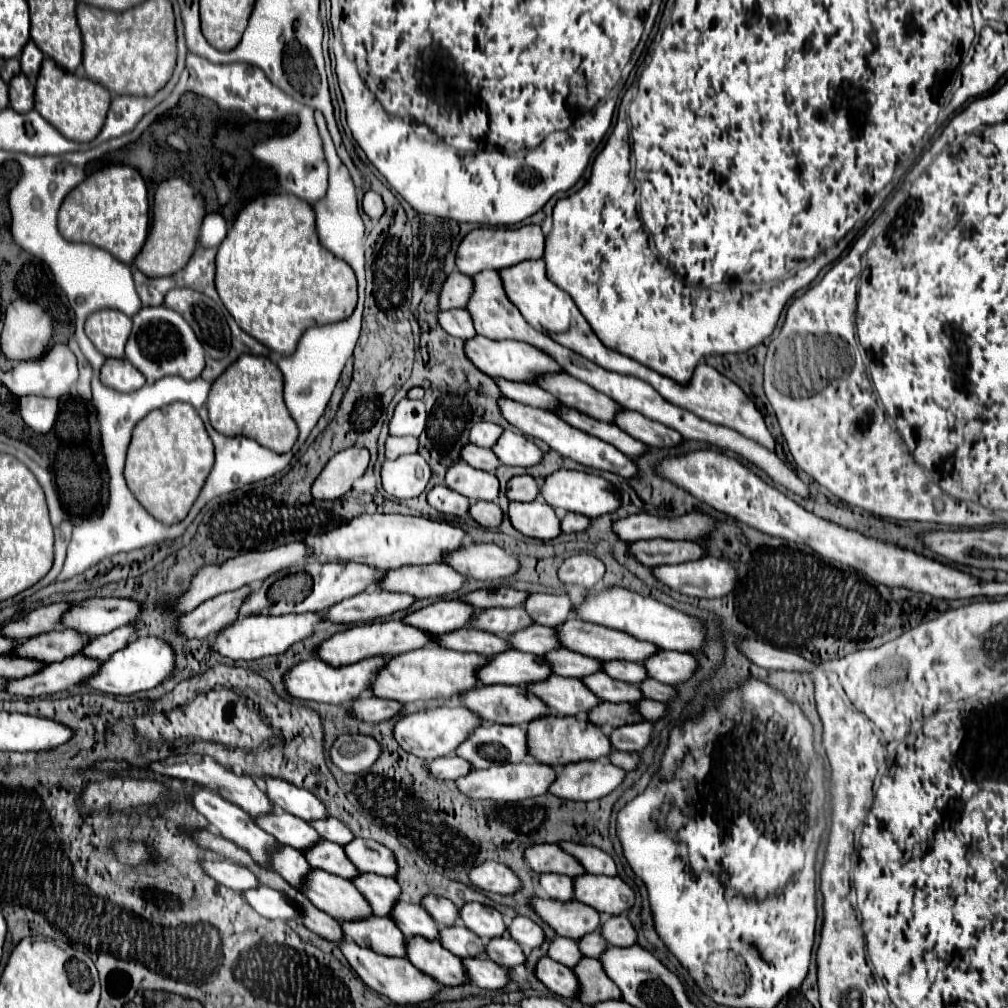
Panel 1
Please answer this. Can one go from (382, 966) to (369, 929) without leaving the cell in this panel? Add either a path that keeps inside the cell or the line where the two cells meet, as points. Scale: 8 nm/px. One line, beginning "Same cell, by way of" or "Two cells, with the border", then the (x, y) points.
Two cells, with the border (343, 938), (354, 941), (360, 947), (367, 947), (380, 955), (406, 958)

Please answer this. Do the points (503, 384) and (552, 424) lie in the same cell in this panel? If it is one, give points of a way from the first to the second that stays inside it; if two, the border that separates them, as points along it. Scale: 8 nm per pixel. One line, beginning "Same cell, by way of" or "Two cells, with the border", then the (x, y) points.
Two cells, with the border (501, 396), (509, 397), (514, 401), (519, 401), (520, 403), (531, 405), (532, 407), (541, 407), (542, 409), (547, 409), (555, 412)

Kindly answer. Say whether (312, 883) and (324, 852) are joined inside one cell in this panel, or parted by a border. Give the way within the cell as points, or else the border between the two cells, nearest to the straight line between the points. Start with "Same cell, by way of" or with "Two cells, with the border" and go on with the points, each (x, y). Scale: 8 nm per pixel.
Two cells, with the border (311, 868), (323, 869), (328, 873), (339, 875), (344, 879), (350, 880)

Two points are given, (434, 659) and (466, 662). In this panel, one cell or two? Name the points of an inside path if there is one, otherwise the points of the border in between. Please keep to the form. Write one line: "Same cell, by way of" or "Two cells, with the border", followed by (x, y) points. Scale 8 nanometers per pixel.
Same cell, by way of (450, 659)

